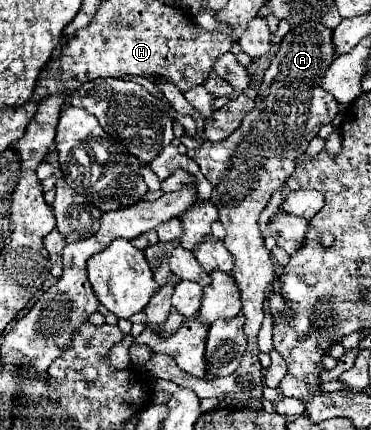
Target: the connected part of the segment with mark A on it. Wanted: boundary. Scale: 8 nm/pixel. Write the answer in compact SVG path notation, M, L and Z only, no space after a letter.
M306 17L290 27L288 35L280 43L278 53L272 57L270 67L264 73L258 89L256 109L242 119L242 125L226 141L204 141L200 147L186 151L186 155L200 165L204 177L214 187L212 203L218 207L220 223L226 229L224 245L236 259L232 277L240 289L242 315L246 317L244 335L248 339L248 347L238 369L232 375L214 381L202 381L186 375L182 369L178 369L178 365L174 365L174 359L160 353L154 353L144 367L152 377L168 379L176 385L188 387L200 399L216 397L232 401L242 409L252 409L254 413L262 411L264 377L262 365L258 361L260 351L256 337L264 321L262 305L266 299L266 291L272 287L276 271L272 255L266 251L264 239L258 231L258 217L270 201L272 193L282 187L284 181L294 173L296 157L306 151L308 141L318 135L322 123L330 123L336 115L342 113L338 99L322 89L324 73L336 55L332 33L334 31L316 17Z

